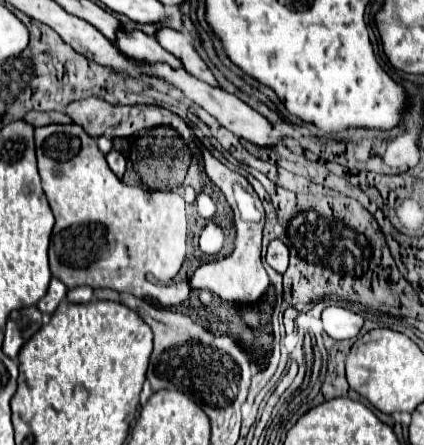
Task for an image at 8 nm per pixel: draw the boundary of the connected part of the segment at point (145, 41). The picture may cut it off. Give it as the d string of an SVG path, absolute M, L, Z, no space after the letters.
M131 28L131 36L119 36L115 42L121 52L127 56L133 56L137 60L147 60L147 62L167 62L173 68L181 68L181 62L175 60L171 52L167 52L153 36L147 36L141 30Z

